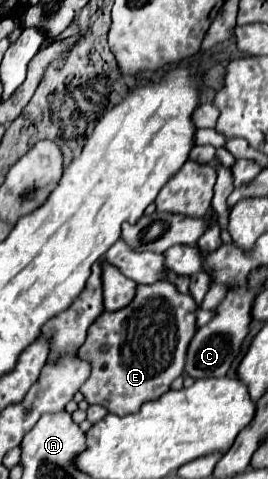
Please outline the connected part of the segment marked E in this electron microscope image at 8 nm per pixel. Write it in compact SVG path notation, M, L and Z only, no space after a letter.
M169 281L137 285L135 297L125 309L117 309L117 313L103 311L89 327L87 339L77 351L77 357L91 365L91 375L79 389L85 401L89 405L103 405L109 413L127 415L145 401L163 395L183 373L183 347L187 349L193 339L195 313L197 303L189 295L179 293Z

